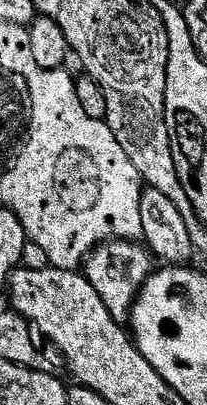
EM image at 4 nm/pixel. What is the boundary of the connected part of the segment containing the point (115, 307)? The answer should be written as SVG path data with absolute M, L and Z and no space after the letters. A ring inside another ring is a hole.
M123 208L123 212L112 214L107 220L99 224L91 224L89 230L85 230L85 234L93 234L93 238L89 238L89 246L92 246L92 249L88 249L85 258L82 258L80 273L85 275L91 288L99 292L103 304L107 304L113 319L122 324L129 321L131 300L137 300L141 287L153 274L154 259L148 253L140 254L136 250L137 240L139 242L143 232L140 212L131 208ZM112 234L114 238L109 239ZM112 249L118 250L121 254L113 254Z

